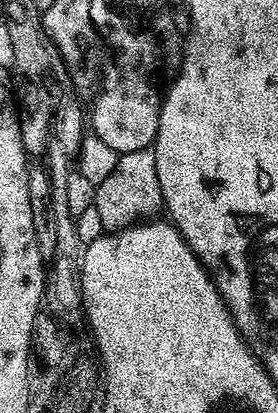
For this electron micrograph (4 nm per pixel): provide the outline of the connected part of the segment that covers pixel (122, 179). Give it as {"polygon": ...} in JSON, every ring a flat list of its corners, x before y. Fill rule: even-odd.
{"polygon":[[152,147,118,156,114,172,94,186,93,205,104,230,114,232,154,216,162,208,162,191]]}

